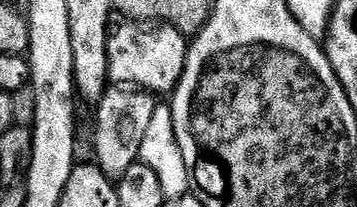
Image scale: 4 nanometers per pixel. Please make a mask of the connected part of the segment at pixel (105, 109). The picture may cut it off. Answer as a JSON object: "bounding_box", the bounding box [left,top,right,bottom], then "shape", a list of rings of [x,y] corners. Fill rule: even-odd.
{"bounding_box":[93,84,156,180],"shape":[[[134,84],[108,85],[106,92],[103,93],[103,99],[93,110],[93,114],[95,114],[95,158],[93,158],[93,162],[106,178],[117,180],[121,176],[125,176],[125,172],[129,172],[129,168],[133,168],[133,164],[139,161],[141,140],[145,140],[145,132],[149,128],[150,121],[153,120],[156,105],[156,95],[149,90]]]}

